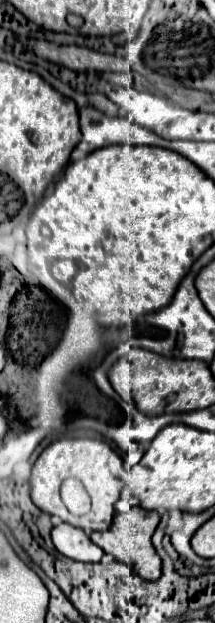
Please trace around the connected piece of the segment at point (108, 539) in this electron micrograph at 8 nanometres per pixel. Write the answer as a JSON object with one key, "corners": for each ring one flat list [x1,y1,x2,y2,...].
{"corners":[[133,506,131,512,127,514,117,514,113,518,113,524,109,530,105,532,93,532,91,540,103,548,107,554,111,554,113,558,129,564,143,580,157,580,161,576,161,558,155,552,153,544,151,544,151,536,155,532,159,524,159,514,153,510,145,510,141,506]]}

